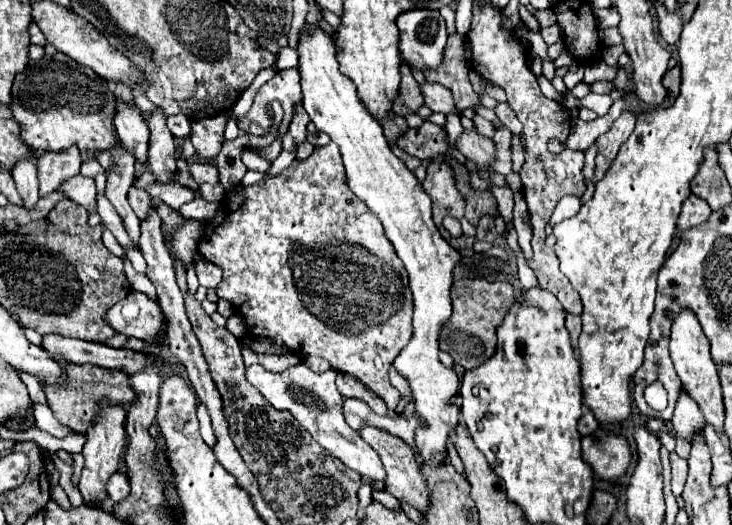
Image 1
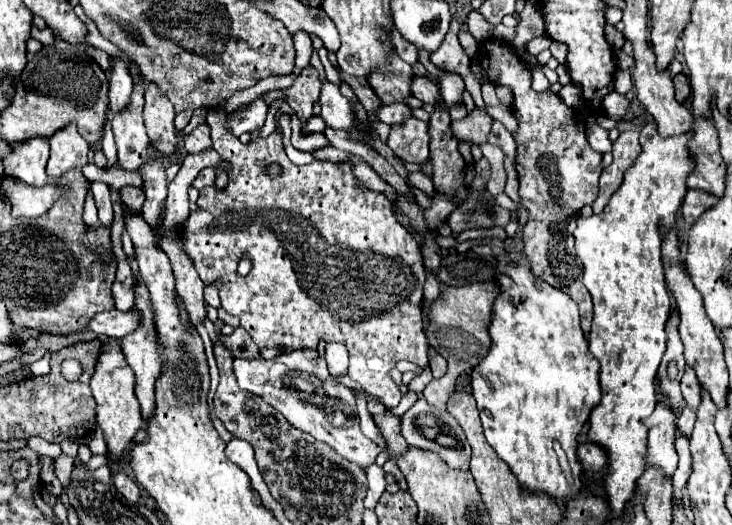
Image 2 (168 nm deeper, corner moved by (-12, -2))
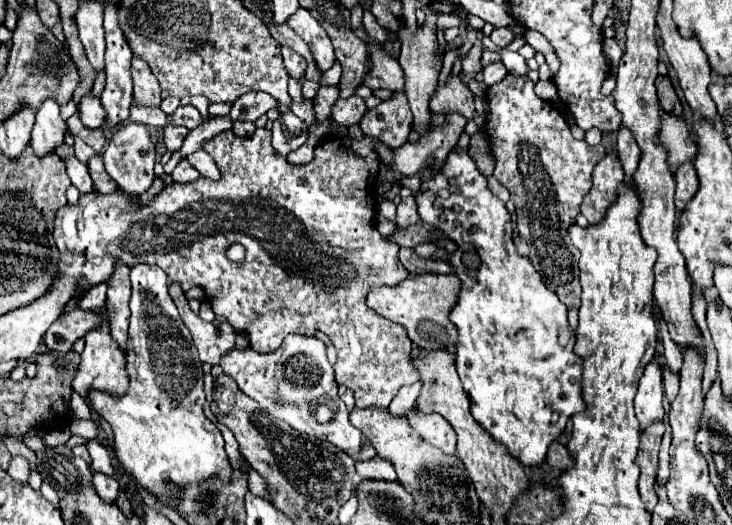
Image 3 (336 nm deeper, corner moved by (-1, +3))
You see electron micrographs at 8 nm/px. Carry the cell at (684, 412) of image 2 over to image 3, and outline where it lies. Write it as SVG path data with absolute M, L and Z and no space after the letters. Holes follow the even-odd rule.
M663 367L663 391L665 391L665 399L667 403L673 403L673 397L677 397L677 389L679 389L679 377L675 377L667 367Z

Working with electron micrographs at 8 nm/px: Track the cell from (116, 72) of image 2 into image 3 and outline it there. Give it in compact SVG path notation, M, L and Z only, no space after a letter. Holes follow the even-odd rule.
M89 1L79 7L77 15L79 39L91 65L97 71L105 69L105 29L103 29L103 9L97 1Z

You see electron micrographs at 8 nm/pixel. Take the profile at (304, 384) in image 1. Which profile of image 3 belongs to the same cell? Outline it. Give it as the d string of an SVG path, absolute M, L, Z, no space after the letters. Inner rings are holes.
M289 335L273 353L257 353L253 349L233 349L221 357L223 371L235 379L239 389L255 399L269 415L287 421L303 435L329 441L339 449L359 451L361 431L349 423L349 409L337 395L333 367L327 361L325 343L317 337Z

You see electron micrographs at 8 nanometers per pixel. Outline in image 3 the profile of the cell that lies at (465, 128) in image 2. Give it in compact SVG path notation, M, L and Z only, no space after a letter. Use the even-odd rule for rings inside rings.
M449 77L445 87L437 87L431 99L431 111L437 115L461 113L467 121L471 121L475 115L473 93L461 83L459 77Z

